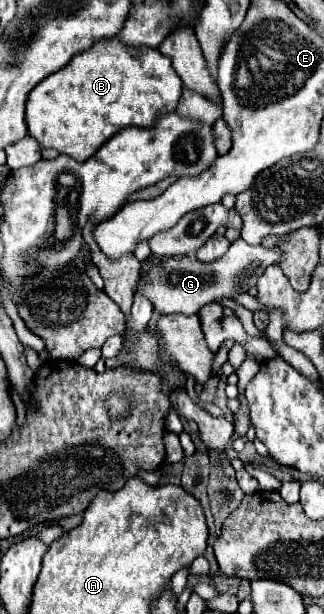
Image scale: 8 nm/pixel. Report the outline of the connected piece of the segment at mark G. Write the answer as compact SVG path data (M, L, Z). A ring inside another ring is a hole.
M237 238L235 242L231 242L229 250L221 258L217 258L217 262L203 264L197 262L197 258L181 256L181 258L167 258L149 270L143 270L137 292L145 296L153 304L153 308L161 314L179 312L191 316L199 314L199 310L209 302L221 298L235 298L237 294L247 292L251 286L257 284L265 268L277 264L279 258L281 258L279 248L263 248L261 244L251 246L245 240Z

